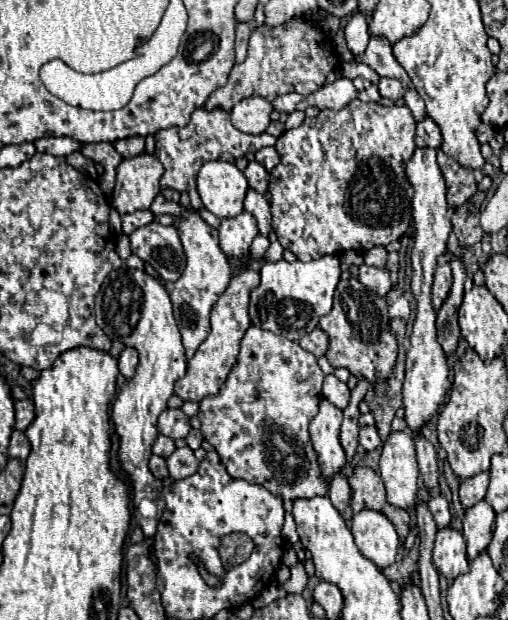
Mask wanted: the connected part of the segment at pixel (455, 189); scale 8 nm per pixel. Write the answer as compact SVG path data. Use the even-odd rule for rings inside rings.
M438 152L438 164L446 178L446 188L448 188L446 198L448 198L450 208L462 206L468 198L472 198L476 194L478 182L484 178L484 174L480 170L464 168L464 166L456 164L456 160L452 160L444 152Z

